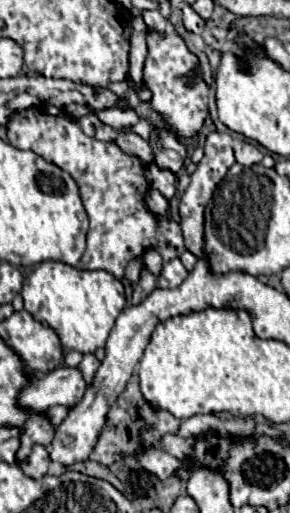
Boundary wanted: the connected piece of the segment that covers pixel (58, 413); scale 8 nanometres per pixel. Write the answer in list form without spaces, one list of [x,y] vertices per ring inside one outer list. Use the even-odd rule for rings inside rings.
[[[53,406],[51,410],[47,410],[47,416],[51,418],[53,426],[59,426],[67,418],[67,412],[69,412],[67,406]]]

